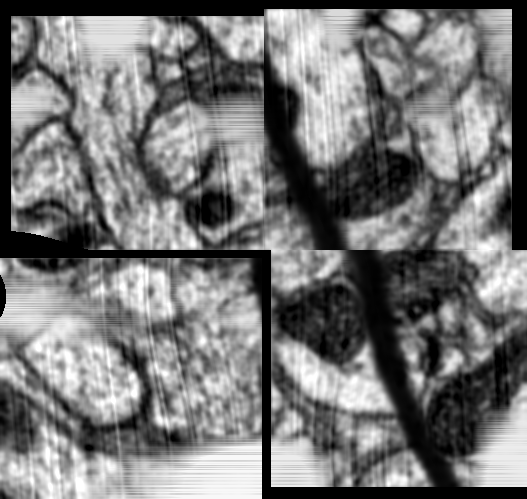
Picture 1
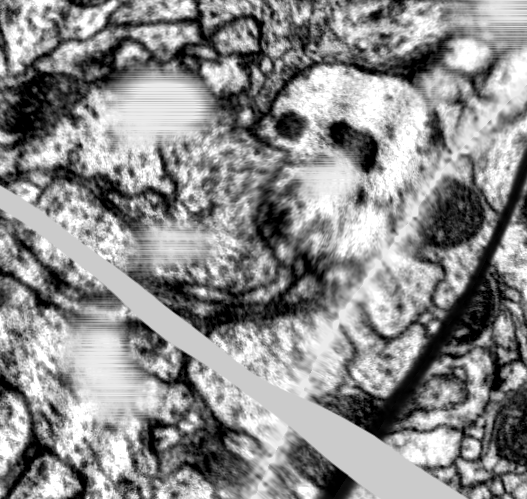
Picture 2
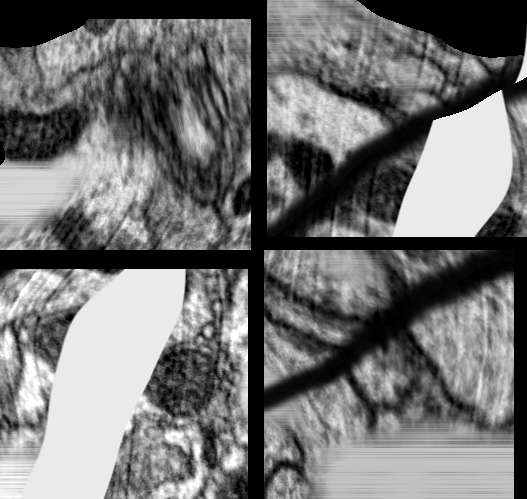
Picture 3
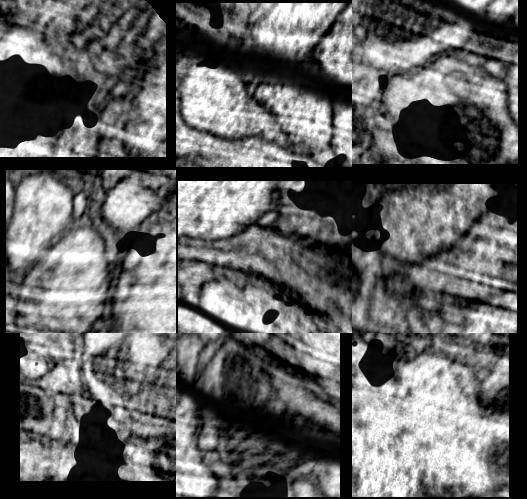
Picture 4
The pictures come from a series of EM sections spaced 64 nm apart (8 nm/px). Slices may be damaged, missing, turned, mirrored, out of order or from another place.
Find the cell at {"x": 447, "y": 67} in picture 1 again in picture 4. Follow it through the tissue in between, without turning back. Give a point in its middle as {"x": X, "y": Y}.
{"x": 41, "y": 209}

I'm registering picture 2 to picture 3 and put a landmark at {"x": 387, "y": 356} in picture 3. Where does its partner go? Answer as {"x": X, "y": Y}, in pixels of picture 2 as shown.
{"x": 169, "y": 393}

